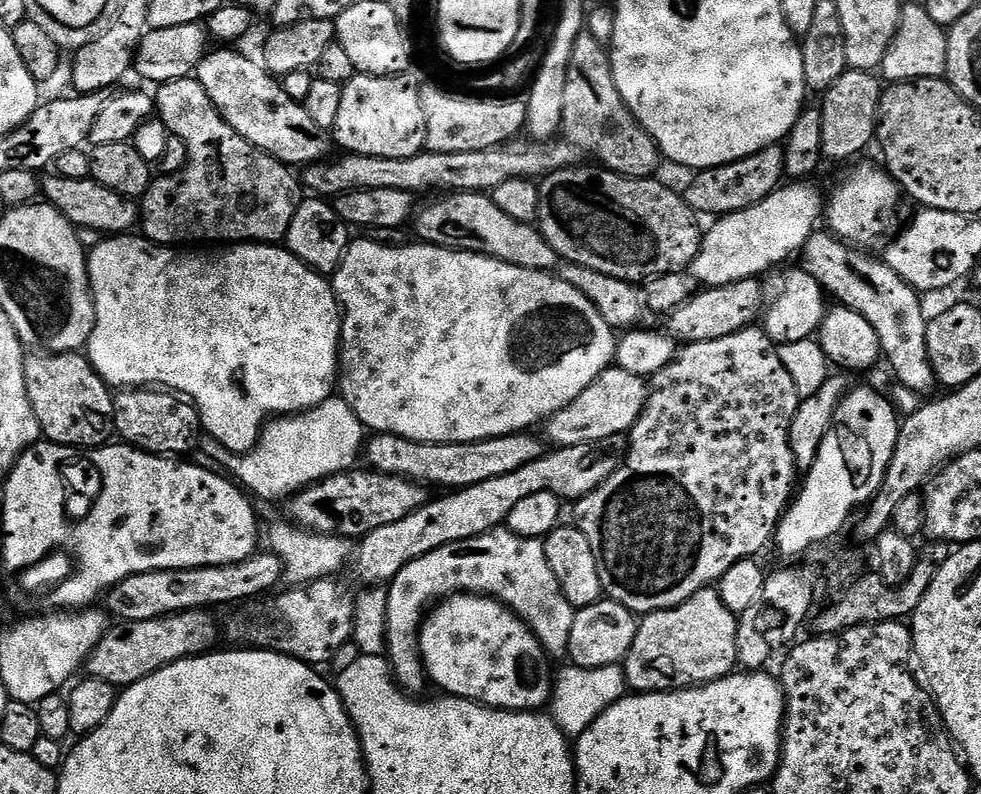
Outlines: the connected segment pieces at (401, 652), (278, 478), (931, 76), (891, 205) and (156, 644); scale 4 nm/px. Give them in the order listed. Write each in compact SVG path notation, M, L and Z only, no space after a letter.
M501 526L480 536L450 542L414 558L387 585L385 634L386 659L392 665L392 676L409 694L420 694L426 685L426 664L422 659L420 625L426 613L437 602L457 594L490 596L511 608L540 639L549 653L563 653L570 642L577 609L566 602L566 594L550 570L548 549L544 540L522 538Z
M329 398L317 408L269 420L251 452L230 453L211 438L205 439L203 444L205 454L213 460L211 463L221 464L216 466L235 477L257 501L283 501L327 476L355 469L356 459L359 456L361 459L366 444L366 429L343 398Z
M905 3L900 10L900 21L898 30L886 50L886 58L882 58L878 72L889 85L906 84L909 80L938 80L947 73L948 70L948 32L924 9L923 3Z
M853 163L849 172L837 178L832 193L827 193L826 224L828 220L827 227L832 235L844 243L861 250L872 250L875 244L883 245L897 231L896 211L900 208L902 189L879 163L860 163Z
M211 611L176 612L157 620L126 620L109 627L95 650L88 655L86 672L93 680L110 682L116 689L129 688L134 682L162 670L188 656L203 656L216 644L216 620Z

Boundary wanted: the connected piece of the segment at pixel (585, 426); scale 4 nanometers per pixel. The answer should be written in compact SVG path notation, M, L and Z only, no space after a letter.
M609 366L597 380L586 386L586 390L582 390L582 394L578 394L578 398L574 398L574 402L548 417L543 425L543 435L549 445L565 448L631 433L648 401L649 391L645 377L630 374L618 366Z

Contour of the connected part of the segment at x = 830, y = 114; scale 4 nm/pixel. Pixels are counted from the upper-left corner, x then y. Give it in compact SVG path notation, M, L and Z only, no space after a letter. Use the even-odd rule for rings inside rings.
M847 71L823 93L824 104L819 105L822 114L822 138L820 155L825 161L857 159L859 152L873 147L876 138L876 124L880 113L882 84L873 73ZM880 83L880 84L879 84ZM856 156L856 157L855 157Z

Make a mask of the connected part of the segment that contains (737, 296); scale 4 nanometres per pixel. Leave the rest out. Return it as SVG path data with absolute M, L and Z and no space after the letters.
M759 279L743 280L730 286L697 291L689 300L682 302L682 306L667 313L667 335L681 345L686 345L694 342L710 342L714 338L726 338L726 334L734 334L738 330L749 327L755 321L752 319L755 316L757 319L762 312L760 283Z

